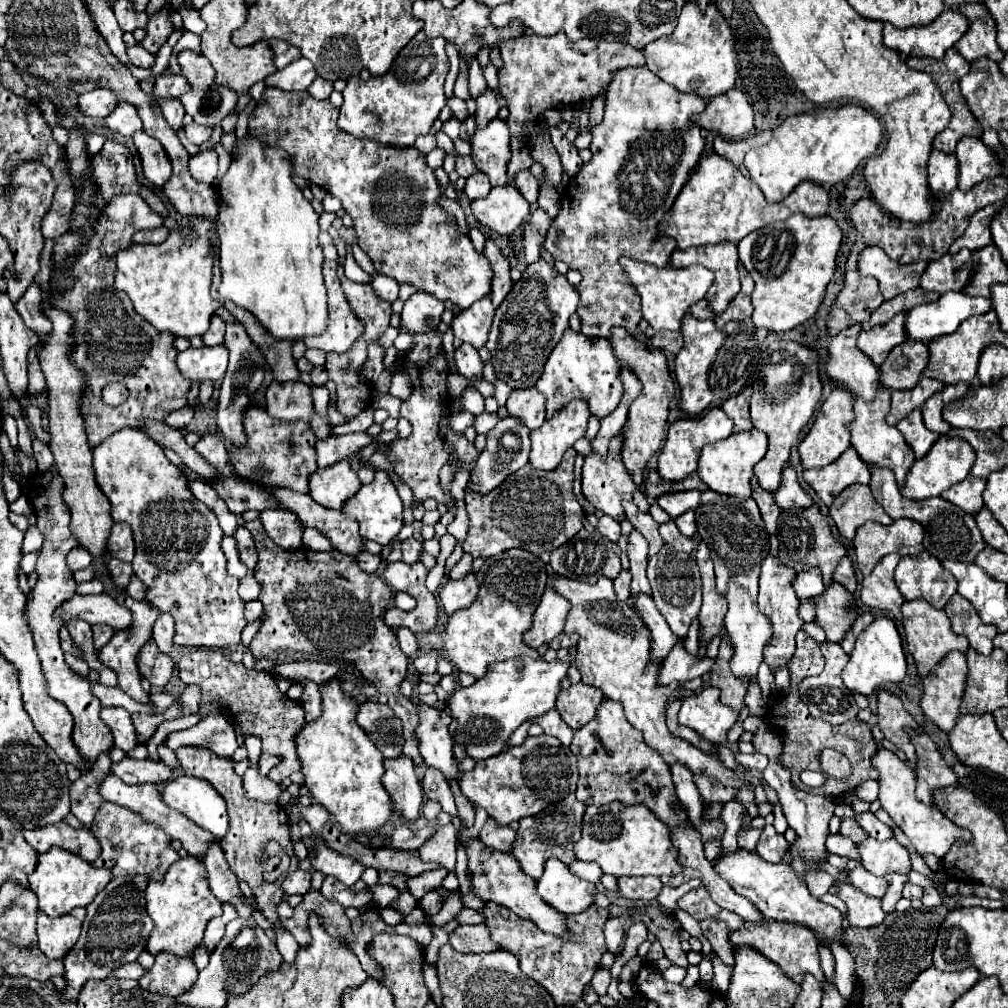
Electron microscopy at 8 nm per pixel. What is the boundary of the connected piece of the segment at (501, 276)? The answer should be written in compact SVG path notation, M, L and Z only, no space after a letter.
M492 239L486 241L484 247L484 255L488 257L492 271L494 271L494 279L492 279L492 305L494 309L498 309L498 305L506 299L506 293L510 293L512 289L512 279L510 279L510 265L504 259L504 255L500 253L500 249L496 247L496 243Z

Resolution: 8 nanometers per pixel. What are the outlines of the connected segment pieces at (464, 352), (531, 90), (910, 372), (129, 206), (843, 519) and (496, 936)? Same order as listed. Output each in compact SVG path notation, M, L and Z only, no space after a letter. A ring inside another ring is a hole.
M462 343L460 349L456 349L456 371L460 375L464 375L468 379L468 383L472 383L474 379L480 379L482 377L482 361L480 361L480 355L478 351L468 345L468 343Z
M564 33L554 37L522 35L518 39L502 41L500 55L504 69L498 71L500 93L508 101L510 117L508 127L512 133L512 159L508 163L508 184L515 187L514 179L518 171L532 167L530 157L530 137L534 135L534 125L542 119L542 113L560 105L576 105L584 99L594 99L604 93L612 81L614 71L624 67L642 67L644 53L630 47L628 43L608 43L604 39L580 39L570 41Z
M904 341L890 351L886 361L880 365L882 385L892 391L912 389L928 363L928 343Z
M118 195L96 221L94 235L88 239L88 245L80 245L74 233L62 235L54 241L54 263L58 271L64 271L64 261L68 257L76 259L72 263L74 285L70 289L48 287L46 297L52 307L68 311L76 321L72 327L72 337L76 343L70 353L70 361L86 373L80 413L84 417L88 445L92 449L124 427L144 429L144 419L162 423L170 411L186 405L190 381L184 379L176 367L178 351L172 345L174 335L156 331L146 319L138 317L126 293L118 293L104 281L104 273L114 273L116 269L116 253L132 245L134 231L154 229L160 225L162 217L156 215L140 195ZM108 383L126 385L126 403L112 407L102 401L102 389ZM90 391L94 399L90 399Z
M858 483L850 485L834 499L834 503L830 505L830 517L834 519L840 537L848 541L854 539L856 529L866 521L876 521L882 525L892 523L892 519L876 503L870 487Z
M488 903L482 913L486 915L486 925L490 929L492 939L502 947L514 953L520 961L520 969L538 981L556 1001L558 1007L572 1007L576 1001L582 999L582 989L592 981L592 975L598 969L598 963L602 955L606 953L606 943L604 943L604 921L608 919L608 911L592 905L586 913L580 915L570 915L568 917L568 927L572 935L568 939L560 939L554 935L544 933L538 929L532 921L518 917L510 909L498 905L498 903Z

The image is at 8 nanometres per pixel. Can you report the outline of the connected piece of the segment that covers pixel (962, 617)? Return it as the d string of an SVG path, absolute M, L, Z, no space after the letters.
M958 593L952 595L952 599L944 607L944 611L952 621L952 631L966 635L972 649L976 649L982 655L992 653L992 639L996 637L998 629L994 629L994 625L982 623L976 609L962 595L958 595Z

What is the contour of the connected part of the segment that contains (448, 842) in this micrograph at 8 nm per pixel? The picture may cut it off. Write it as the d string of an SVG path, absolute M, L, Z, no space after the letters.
M440 827L428 841L424 841L418 853L422 853L422 861L434 861L444 869L454 871L456 867L456 829Z

